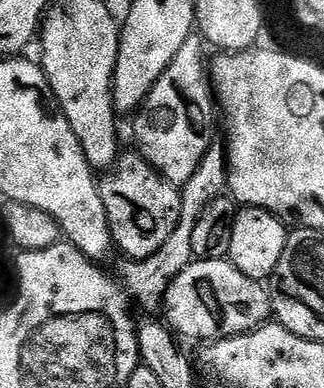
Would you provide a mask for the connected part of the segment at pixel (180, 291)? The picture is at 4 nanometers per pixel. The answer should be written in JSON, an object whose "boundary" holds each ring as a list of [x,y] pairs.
{"boundary":[[[194,259],[166,288],[166,325],[182,339],[212,342],[250,332],[270,319],[269,293],[258,280],[247,278],[228,259]]]}

